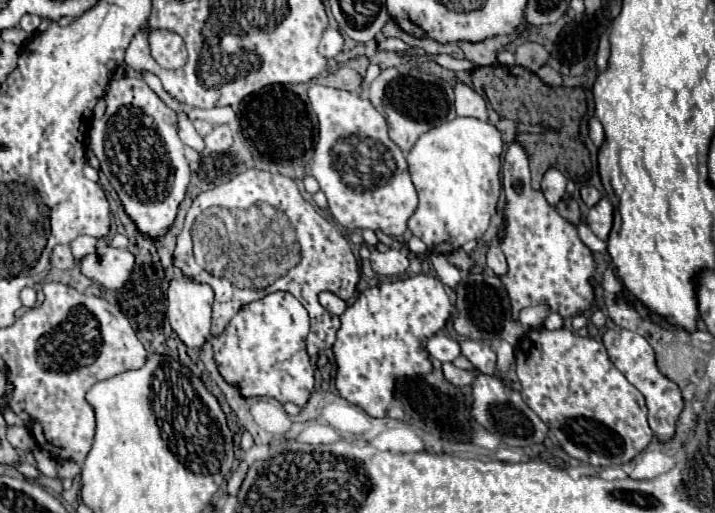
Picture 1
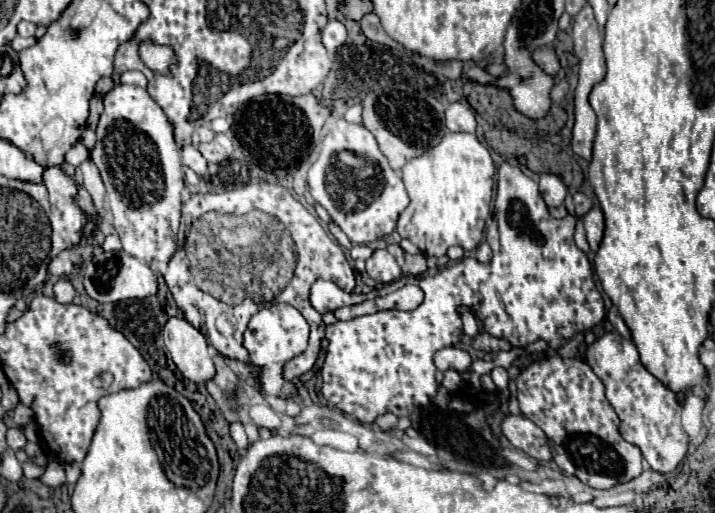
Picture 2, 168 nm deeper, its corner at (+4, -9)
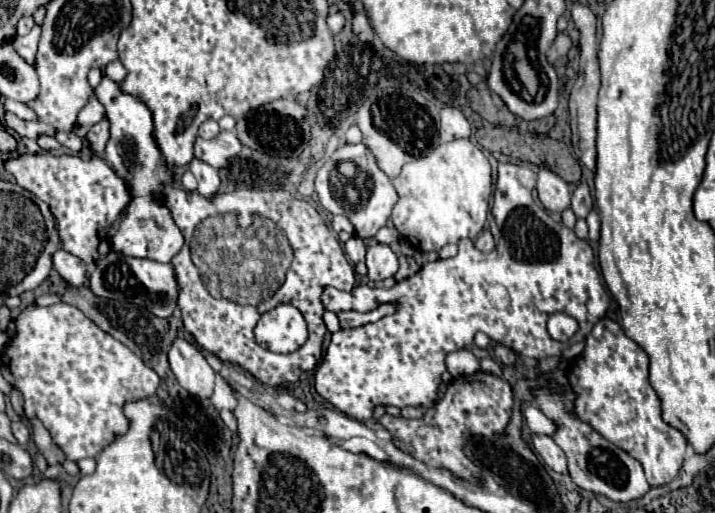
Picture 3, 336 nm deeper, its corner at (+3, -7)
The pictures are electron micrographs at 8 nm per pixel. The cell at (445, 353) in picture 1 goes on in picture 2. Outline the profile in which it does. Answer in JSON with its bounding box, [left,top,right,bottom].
[434,346,472,374]

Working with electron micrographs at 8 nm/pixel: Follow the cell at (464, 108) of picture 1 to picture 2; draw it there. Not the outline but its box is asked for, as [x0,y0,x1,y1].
[446,102,476,132]

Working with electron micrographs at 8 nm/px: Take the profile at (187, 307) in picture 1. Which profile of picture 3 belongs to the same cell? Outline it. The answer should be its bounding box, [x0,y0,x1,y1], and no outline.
[169,338,217,398]

